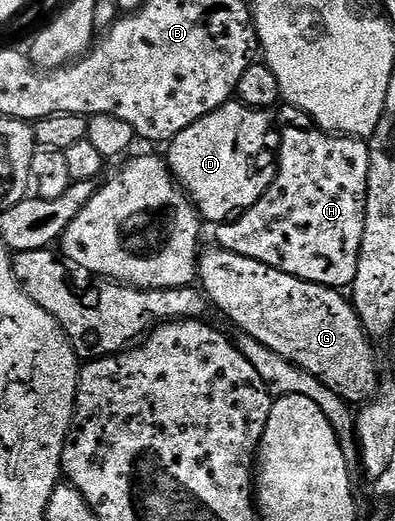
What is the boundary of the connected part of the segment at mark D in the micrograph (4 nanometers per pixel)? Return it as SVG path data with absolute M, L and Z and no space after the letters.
M228 101L213 113L193 121L189 129L177 133L177 137L170 140L165 158L171 174L174 175L176 184L181 185L185 194L191 198L196 211L206 222L208 219L211 225L228 222L252 207L275 180L277 155L273 150L273 139L270 139L270 118L272 116L266 111L254 111L252 107L238 101Z

